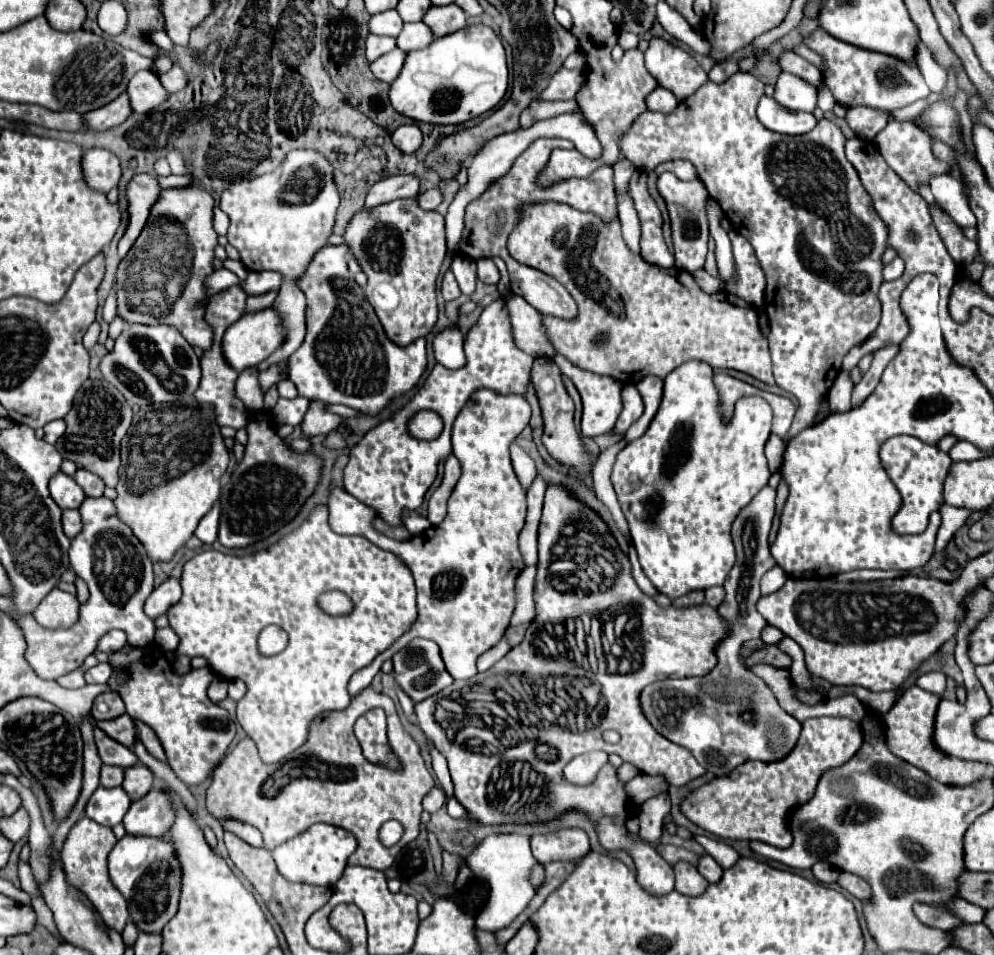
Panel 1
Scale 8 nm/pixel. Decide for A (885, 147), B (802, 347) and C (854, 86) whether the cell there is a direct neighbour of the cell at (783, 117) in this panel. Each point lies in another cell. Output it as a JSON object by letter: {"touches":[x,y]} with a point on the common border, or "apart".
{"A":"apart","B":{"touches":[777,131]},"C":"apart"}

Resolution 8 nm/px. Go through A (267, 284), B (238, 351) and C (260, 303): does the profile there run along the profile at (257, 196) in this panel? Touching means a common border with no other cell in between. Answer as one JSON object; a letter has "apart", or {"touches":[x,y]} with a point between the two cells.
{"A":{"touches":[270,270]},"B":{"touches":[284,338]},"C":{"touches":[277,297]}}

